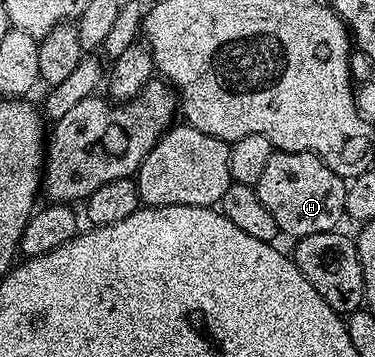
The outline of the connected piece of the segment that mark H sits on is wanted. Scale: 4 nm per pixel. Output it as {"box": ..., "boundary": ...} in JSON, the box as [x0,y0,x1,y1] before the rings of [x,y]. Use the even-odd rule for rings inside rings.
{"box":[254,150,347,240],"boundary":[[[272,150],[269,161],[261,173],[261,181],[254,185],[261,205],[269,209],[284,236],[295,235],[296,240],[313,233],[334,231],[345,215],[347,183],[329,165],[325,165],[309,151]]]}

